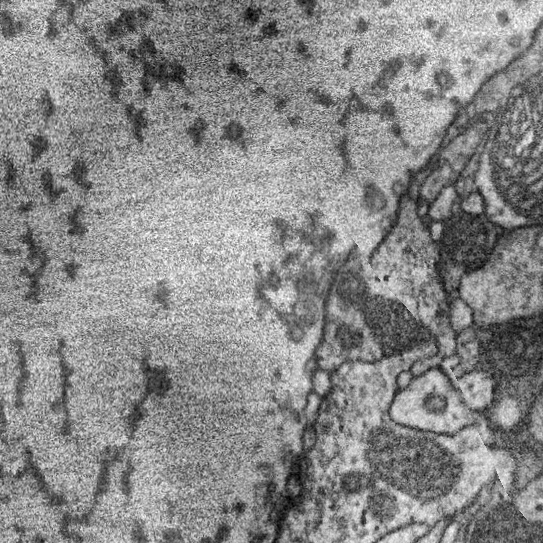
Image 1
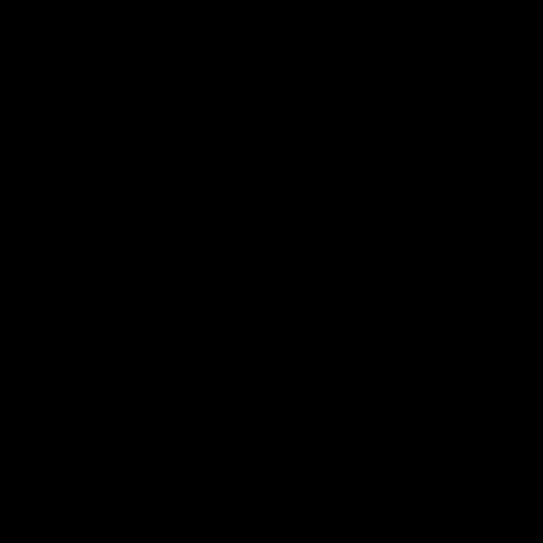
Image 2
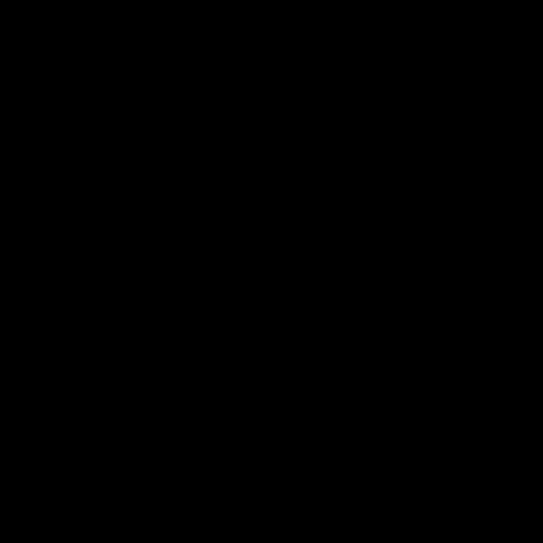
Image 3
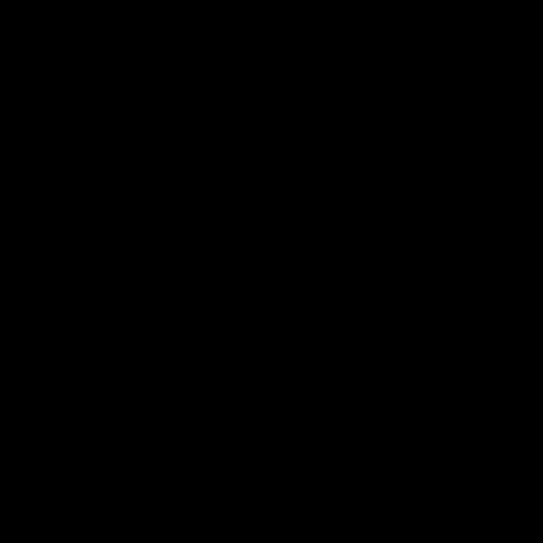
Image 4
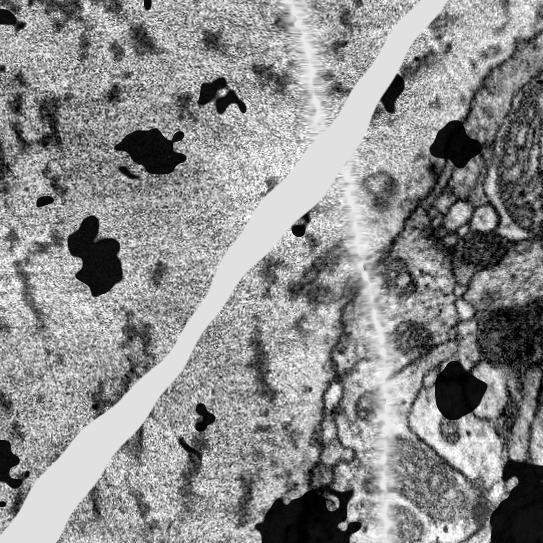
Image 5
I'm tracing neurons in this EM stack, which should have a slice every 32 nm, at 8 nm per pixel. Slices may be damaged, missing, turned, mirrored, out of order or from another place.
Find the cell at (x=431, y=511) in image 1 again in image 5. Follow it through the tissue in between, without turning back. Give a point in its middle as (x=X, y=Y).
(x=399, y=496)

